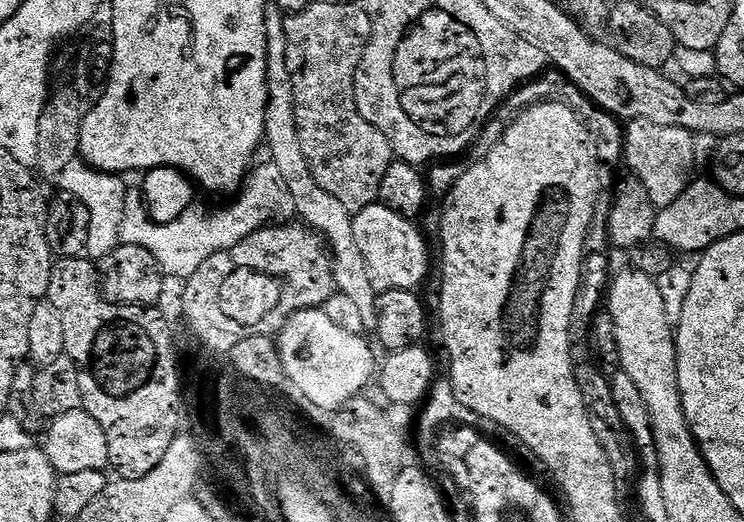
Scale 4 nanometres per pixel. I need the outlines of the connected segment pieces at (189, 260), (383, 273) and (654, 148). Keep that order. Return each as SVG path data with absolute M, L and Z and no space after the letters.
M271 160L253 167L241 187L240 193L227 208L214 213L193 206L172 223L158 224L148 214L148 209L138 200L130 200L124 211L120 242L148 250L157 260L165 277L187 280L206 259L224 249L232 249L258 229L276 223L291 223L297 206L291 196L290 186L282 170Z
M379 202L355 213L352 221L354 242L358 242L358 250L362 250L372 289L378 294L386 290L419 289L419 284L428 276L428 248L423 234L415 228L417 225Z
M646 119L631 120L625 129L625 163L628 162L635 179L646 186L659 210L676 202L684 193L690 182L688 176L693 164L695 137L693 133L684 128L659 126L658 123L649 122Z

